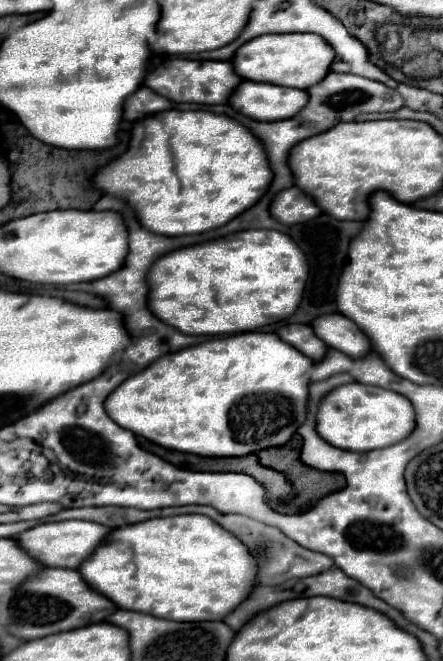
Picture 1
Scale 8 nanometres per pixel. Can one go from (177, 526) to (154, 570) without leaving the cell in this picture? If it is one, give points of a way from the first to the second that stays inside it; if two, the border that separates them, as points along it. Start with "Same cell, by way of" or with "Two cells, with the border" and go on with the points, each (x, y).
Same cell, by way of (168, 550)

